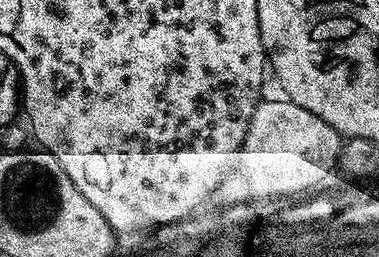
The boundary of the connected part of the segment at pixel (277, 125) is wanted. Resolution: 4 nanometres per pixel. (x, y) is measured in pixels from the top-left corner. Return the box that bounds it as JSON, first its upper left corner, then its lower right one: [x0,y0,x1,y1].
[215,100,342,204]

